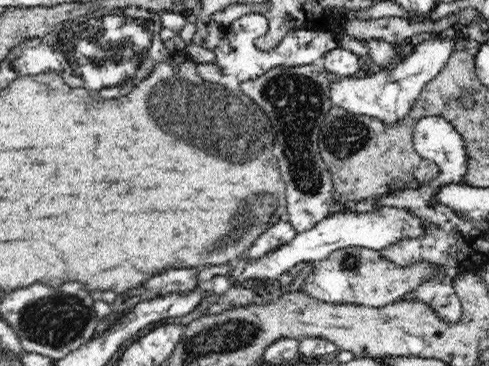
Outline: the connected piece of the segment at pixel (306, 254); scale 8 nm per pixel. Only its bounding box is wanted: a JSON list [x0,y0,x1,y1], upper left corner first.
[230,207,422,285]

